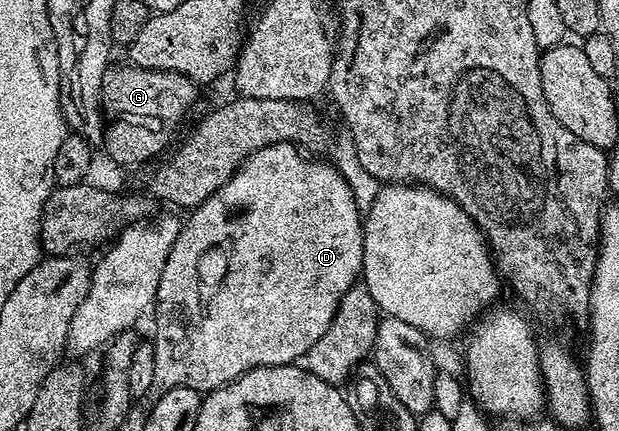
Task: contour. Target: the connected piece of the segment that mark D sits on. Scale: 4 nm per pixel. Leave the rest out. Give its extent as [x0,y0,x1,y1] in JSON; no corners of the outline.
[154,141,364,395]

